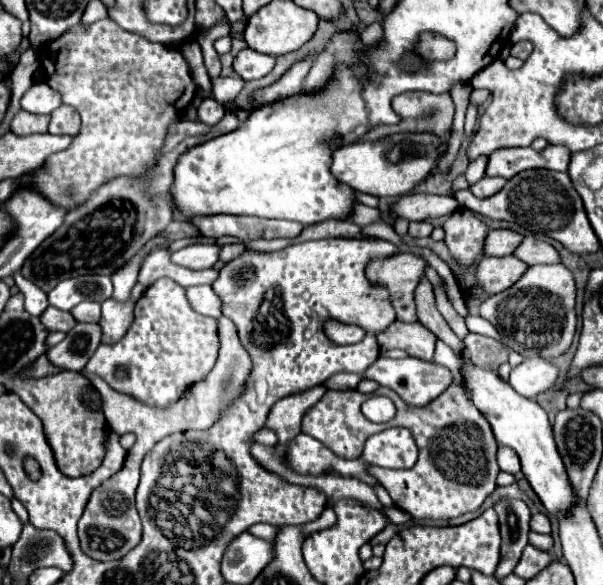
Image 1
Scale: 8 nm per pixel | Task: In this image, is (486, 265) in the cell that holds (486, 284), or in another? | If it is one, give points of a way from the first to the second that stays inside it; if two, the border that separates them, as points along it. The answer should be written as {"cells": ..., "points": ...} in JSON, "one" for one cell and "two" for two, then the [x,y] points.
{"cells":"one","points":[[485,275]]}

